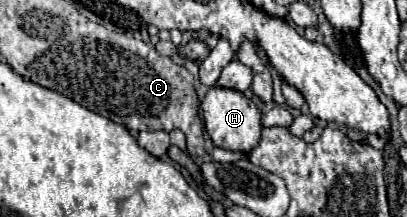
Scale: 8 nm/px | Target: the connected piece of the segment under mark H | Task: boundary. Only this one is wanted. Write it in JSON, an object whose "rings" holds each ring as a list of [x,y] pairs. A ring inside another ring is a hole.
{"rings":[[[212,87],[202,99],[202,117],[204,117],[204,127],[216,147],[222,147],[228,151],[250,153],[260,143],[260,131],[262,131],[260,117],[262,115],[258,107],[254,105],[254,101],[244,97],[244,93],[240,91]]]}

